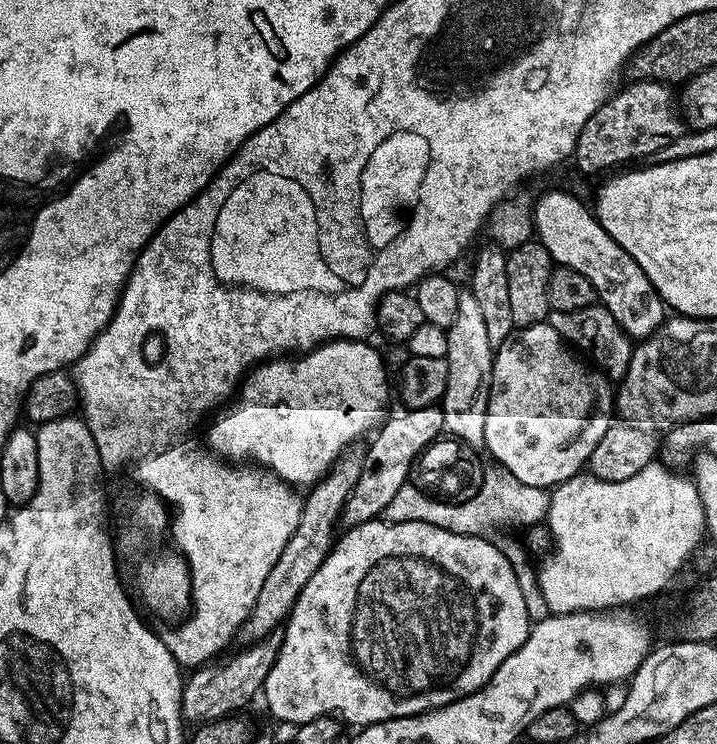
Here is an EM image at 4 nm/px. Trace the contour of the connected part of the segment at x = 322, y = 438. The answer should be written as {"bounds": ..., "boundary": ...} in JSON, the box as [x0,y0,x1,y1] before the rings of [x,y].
{"bounds":[207,340,388,486],"boundary":[[[330,340],[295,358],[269,358],[255,365],[245,375],[231,403],[211,417],[207,447],[217,457],[251,462],[293,486],[313,486],[328,475],[355,440],[367,437],[384,423],[387,404],[388,376],[379,354],[364,340]]]}

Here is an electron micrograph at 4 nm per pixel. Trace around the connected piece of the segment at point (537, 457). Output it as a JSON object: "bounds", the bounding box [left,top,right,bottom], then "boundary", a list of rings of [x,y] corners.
{"bounds":[484,322,614,490],"boundary":[[[547,322],[516,328],[508,335],[506,342],[495,349],[484,448],[496,459],[493,461],[499,467],[510,470],[518,482],[551,490],[571,476],[581,475],[594,446],[598,445],[613,424],[614,388],[610,380],[601,371],[585,363]]]}

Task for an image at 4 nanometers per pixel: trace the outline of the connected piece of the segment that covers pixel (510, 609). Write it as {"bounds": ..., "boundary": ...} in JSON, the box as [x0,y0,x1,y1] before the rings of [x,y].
{"bounds":[262,518,530,726],"boundary":[[[383,518],[360,524],[356,528],[348,528],[345,533],[344,537],[341,535],[333,543],[328,557],[324,559],[322,566],[318,566],[314,578],[306,582],[283,625],[280,653],[262,689],[262,700],[268,703],[274,719],[292,724],[291,726],[299,726],[316,718],[335,714],[341,721],[349,720],[355,726],[367,726],[429,712],[474,694],[496,673],[498,666],[502,666],[502,662],[506,662],[506,658],[510,658],[510,654],[514,654],[514,650],[518,650],[522,642],[526,642],[530,631],[526,598],[522,598],[522,590],[518,586],[518,578],[511,562],[495,543],[491,544],[491,539],[454,534],[426,522],[390,524]]]}

